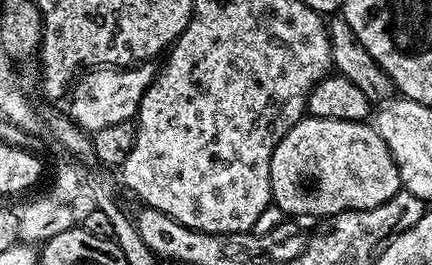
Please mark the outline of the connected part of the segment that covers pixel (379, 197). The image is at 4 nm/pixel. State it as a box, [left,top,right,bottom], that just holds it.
[270,116,402,219]

